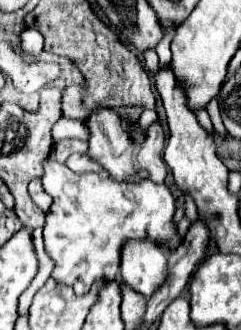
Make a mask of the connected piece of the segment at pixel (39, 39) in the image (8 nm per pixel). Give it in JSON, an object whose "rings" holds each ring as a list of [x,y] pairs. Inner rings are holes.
{"rings":[[[30,27],[30,29],[26,29],[26,31],[22,33],[22,49],[24,49],[26,53],[38,55],[38,53],[42,51],[42,47],[44,47],[44,37],[42,37],[42,33],[40,33],[38,29]]]}

